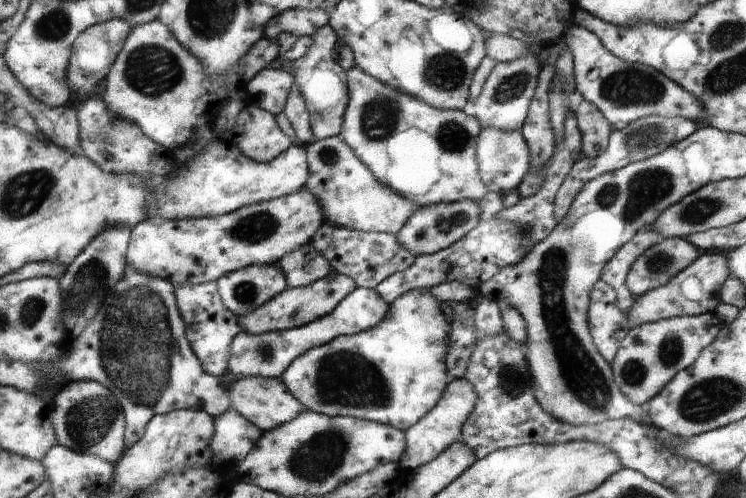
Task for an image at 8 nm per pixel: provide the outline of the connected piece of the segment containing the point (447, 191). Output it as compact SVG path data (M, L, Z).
M358 65L348 70L348 94L350 94L350 102L346 106L344 124L339 137L351 147L356 158L372 170L376 180L384 182L384 176L388 170L386 146L378 146L378 144L386 142L392 134L416 127L428 132L440 143L442 158L438 160L436 168L432 168L432 178L436 180L432 184L432 190L424 194L416 194L414 204L427 207L440 202L458 202L458 200L480 202L482 200L485 188L482 175L479 173L478 136L482 132L479 119L468 114L467 110L432 108L418 98L412 98L384 82L378 82L376 78L368 76Z

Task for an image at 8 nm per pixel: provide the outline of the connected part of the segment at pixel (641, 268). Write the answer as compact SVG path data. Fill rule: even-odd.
M665 238L646 249L632 264L625 278L634 297L668 284L676 274L698 260L696 245L686 238Z

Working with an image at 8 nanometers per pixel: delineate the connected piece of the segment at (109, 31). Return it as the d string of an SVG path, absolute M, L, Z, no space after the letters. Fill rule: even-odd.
M113 18L108 21L92 25L90 29L83 30L76 37L70 64L68 64L68 86L76 98L88 98L100 80L111 72L116 57L122 52L128 34L131 33L130 24L122 18Z

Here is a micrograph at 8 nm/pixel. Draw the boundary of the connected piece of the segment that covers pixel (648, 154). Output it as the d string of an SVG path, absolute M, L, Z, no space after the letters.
M648 115L640 117L638 120L627 125L613 127L608 146L604 154L596 156L596 158L588 158L581 156L576 164L572 167L566 180L563 182L562 188L556 196L555 215L560 221L567 216L571 210L572 201L578 196L583 186L590 182L596 176L605 172L614 172L625 166L652 158L660 152L664 152L669 146L675 145L677 142L683 141L696 132L699 123L682 117L661 117L660 115Z

